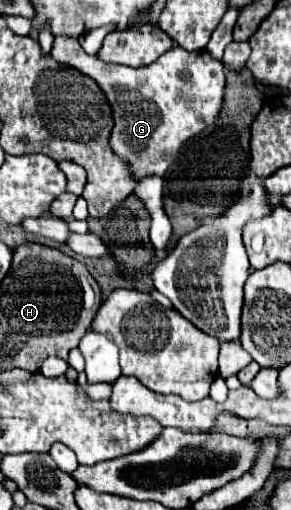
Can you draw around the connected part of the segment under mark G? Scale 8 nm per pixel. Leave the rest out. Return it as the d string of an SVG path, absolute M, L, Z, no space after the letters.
M55 39L51 51L57 63L69 65L91 77L105 93L115 121L109 143L113 153L129 165L133 179L145 175L163 177L177 159L181 147L212 125L222 108L226 85L224 66L205 49L185 51L177 45L151 65L139 69L111 65L99 57L91 57L77 39Z

